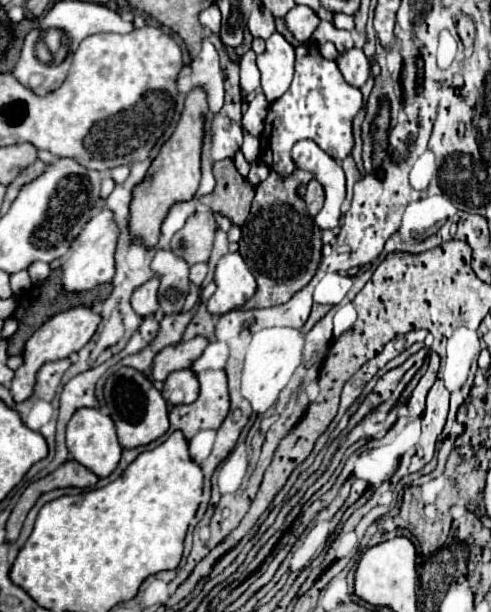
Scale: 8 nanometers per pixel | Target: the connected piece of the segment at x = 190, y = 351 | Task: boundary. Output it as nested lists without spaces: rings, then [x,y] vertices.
[[[195,337],[195,339],[189,339],[189,341],[181,341],[177,345],[165,347],[155,357],[153,377],[157,381],[165,381],[169,377],[169,373],[181,371],[181,369],[189,369],[193,365],[193,361],[203,355],[203,351],[205,351],[207,345],[209,345],[207,339]]]

